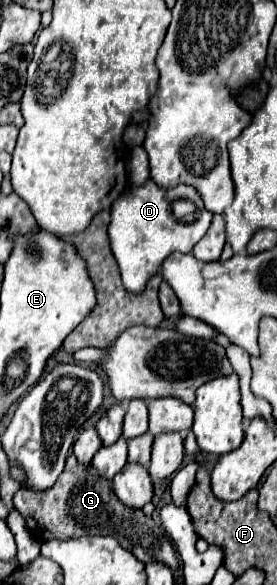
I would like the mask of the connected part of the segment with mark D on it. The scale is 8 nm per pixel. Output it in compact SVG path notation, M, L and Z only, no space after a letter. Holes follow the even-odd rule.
M147 180L143 186L129 186L113 204L111 204L111 222L109 222L109 242L111 252L119 264L121 280L125 290L139 294L147 280L157 274L163 260L173 252L191 252L191 248L203 238L211 224L213 214L205 210L199 192L193 186L177 184L169 190L159 188L153 180ZM189 200L195 204L195 220L181 224L173 214L173 202Z

